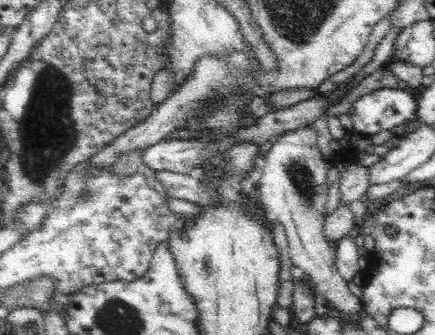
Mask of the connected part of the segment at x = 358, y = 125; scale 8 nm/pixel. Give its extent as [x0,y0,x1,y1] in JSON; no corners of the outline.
[347,88,416,137]

